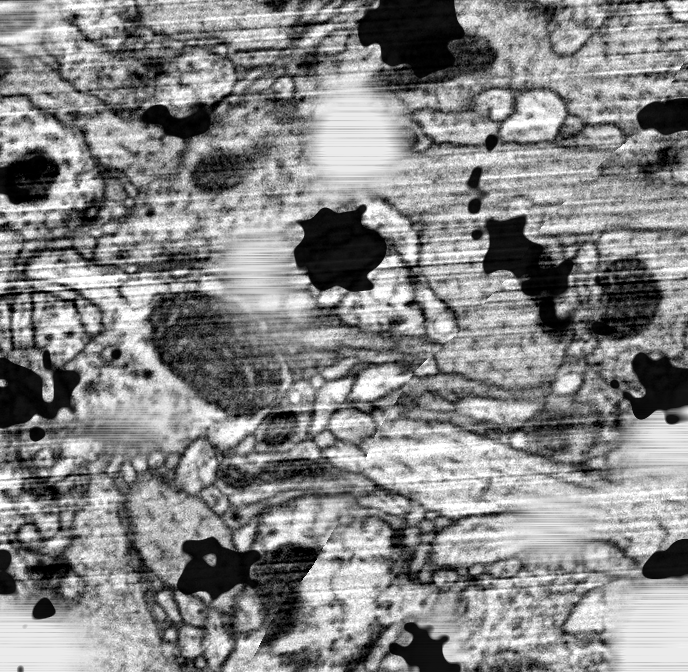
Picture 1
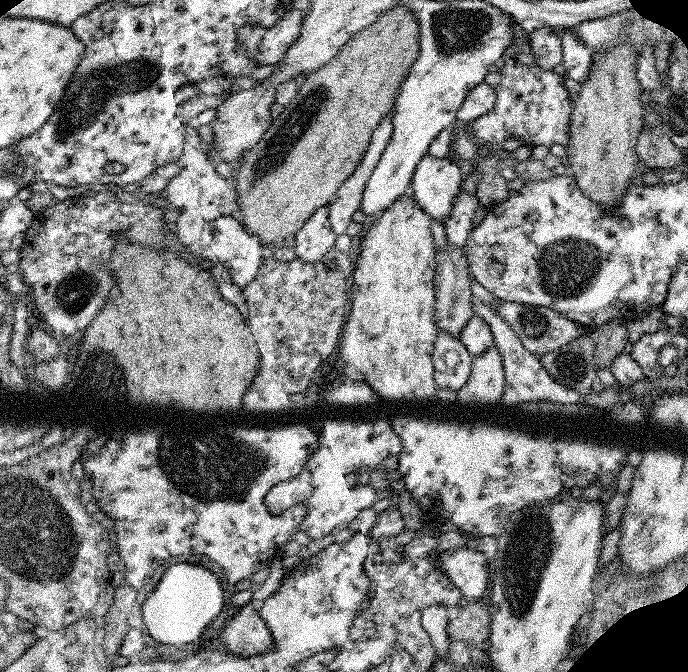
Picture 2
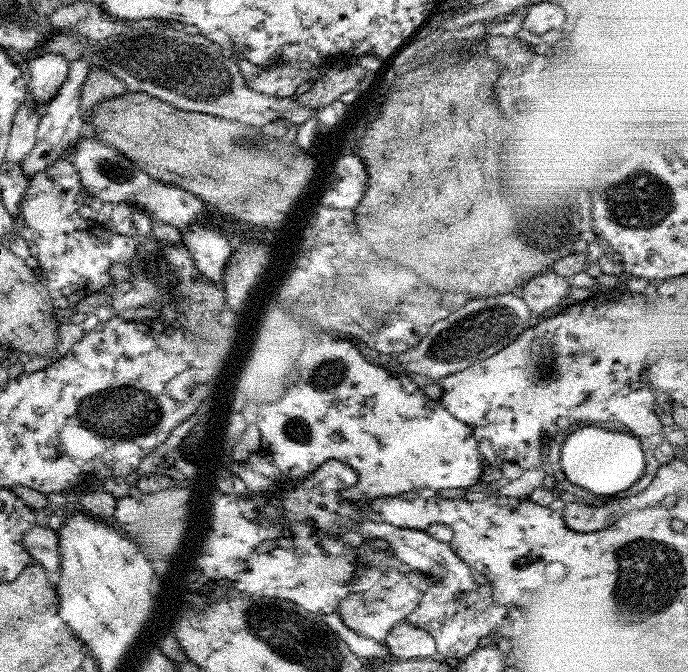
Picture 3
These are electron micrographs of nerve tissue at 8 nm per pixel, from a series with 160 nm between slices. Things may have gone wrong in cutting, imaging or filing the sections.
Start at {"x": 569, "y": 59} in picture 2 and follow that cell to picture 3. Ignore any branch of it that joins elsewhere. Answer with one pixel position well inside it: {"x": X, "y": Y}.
{"x": 0, "y": 223}

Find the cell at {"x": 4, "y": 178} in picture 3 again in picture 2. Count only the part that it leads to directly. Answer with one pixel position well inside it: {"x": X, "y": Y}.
{"x": 546, "y": 44}

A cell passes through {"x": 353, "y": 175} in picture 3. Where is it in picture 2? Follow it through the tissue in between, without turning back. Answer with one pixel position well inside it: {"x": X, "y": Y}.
{"x": 229, "y": 239}

